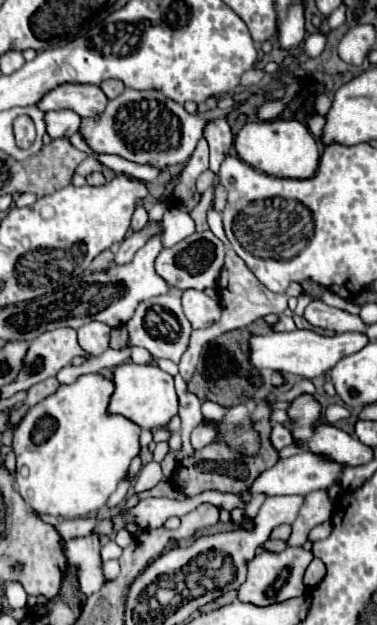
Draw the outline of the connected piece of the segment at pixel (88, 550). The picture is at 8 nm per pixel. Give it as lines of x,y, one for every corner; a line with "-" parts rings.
90,533
80,539
66,541
66,557
70,565
78,565
78,579
80,591
86,595
96,593
104,585
102,575
102,557
100,557
100,539
98,535

